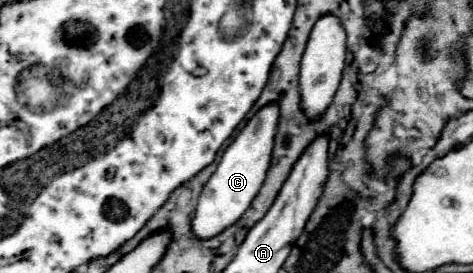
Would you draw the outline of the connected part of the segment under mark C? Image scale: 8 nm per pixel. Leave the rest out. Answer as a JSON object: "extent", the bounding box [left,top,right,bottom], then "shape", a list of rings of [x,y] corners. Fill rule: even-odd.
{"extent":[192,103,280,239],"shape":[[[268,103],[264,105],[248,123],[246,127],[238,133],[238,137],[228,145],[224,151],[218,169],[212,173],[208,183],[202,189],[202,195],[198,199],[198,207],[192,215],[192,231],[198,239],[210,239],[236,223],[242,213],[250,207],[252,199],[258,195],[268,167],[270,167],[270,157],[272,157],[272,139],[276,135],[280,119],[280,107],[278,103]]]}

